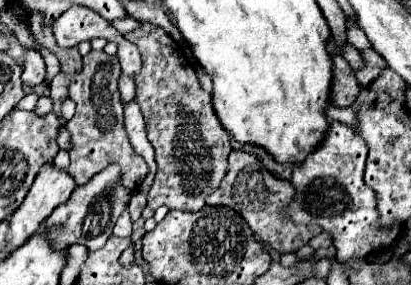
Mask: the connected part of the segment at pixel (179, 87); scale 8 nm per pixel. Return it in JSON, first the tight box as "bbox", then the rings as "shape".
{"bbox":[125,22,231,212],"shape":[[[143,22],[139,30],[125,34],[125,38],[137,44],[143,56],[141,74],[135,78],[137,84],[135,102],[141,106],[141,112],[145,116],[147,138],[155,148],[155,160],[157,160],[157,174],[147,194],[147,206],[149,208],[167,206],[171,210],[179,208],[183,212],[199,212],[205,206],[205,198],[217,190],[217,186],[227,174],[227,156],[231,152],[229,132],[223,128],[217,114],[213,112],[211,94],[203,92],[195,76],[195,70],[181,52],[181,46],[171,36],[167,36],[163,28],[153,28],[151,24]]]}

